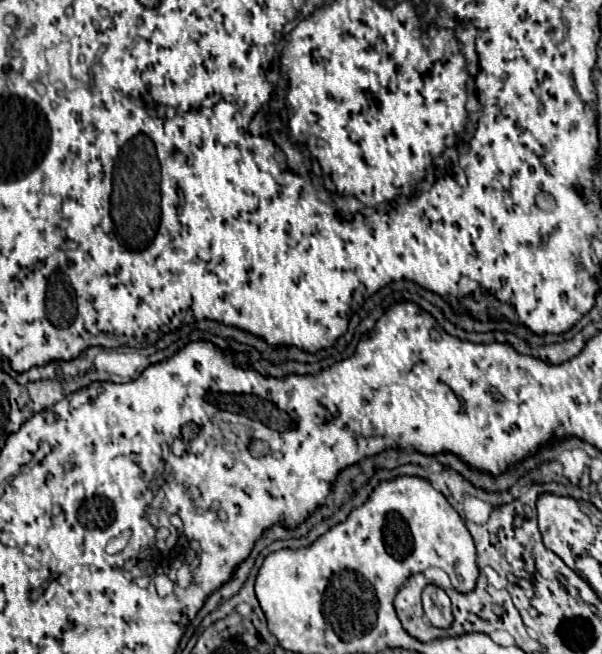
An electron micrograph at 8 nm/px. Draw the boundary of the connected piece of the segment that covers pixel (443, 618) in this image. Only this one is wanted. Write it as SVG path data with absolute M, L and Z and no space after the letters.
M428 584L422 592L422 604L424 604L424 612L430 620L430 624L434 624L438 628L448 628L452 624L450 598L442 588Z

